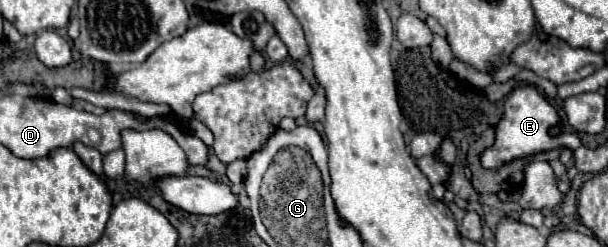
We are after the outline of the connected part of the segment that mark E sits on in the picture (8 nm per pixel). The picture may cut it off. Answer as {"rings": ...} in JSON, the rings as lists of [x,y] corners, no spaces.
{"rings":[[[516,85],[514,91],[510,91],[504,99],[504,117],[495,126],[495,141],[486,153],[482,153],[482,165],[486,169],[500,167],[504,163],[510,163],[514,159],[522,159],[540,151],[556,149],[556,147],[570,147],[576,149],[580,145],[578,135],[565,132],[560,135],[550,135],[550,129],[560,123],[560,115],[554,109],[554,105],[534,87],[534,85]]]}

